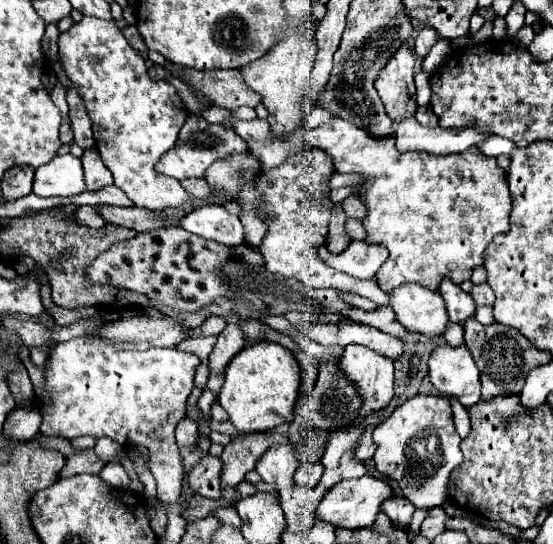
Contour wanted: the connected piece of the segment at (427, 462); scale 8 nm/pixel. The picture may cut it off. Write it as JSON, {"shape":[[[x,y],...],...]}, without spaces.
{"shape":[[[414,395],[398,405],[392,415],[374,429],[374,463],[382,475],[398,481],[404,497],[418,509],[440,507],[446,501],[450,471],[462,463],[460,441],[446,397]]]}

